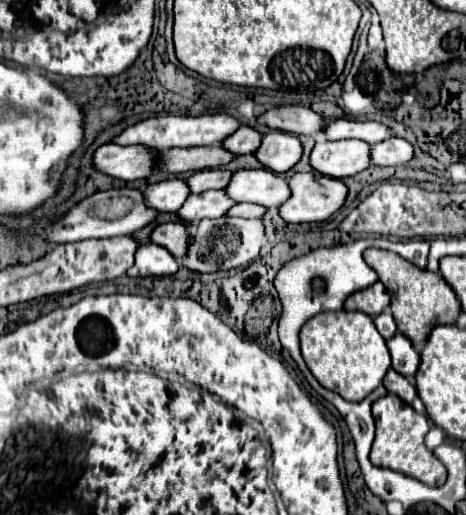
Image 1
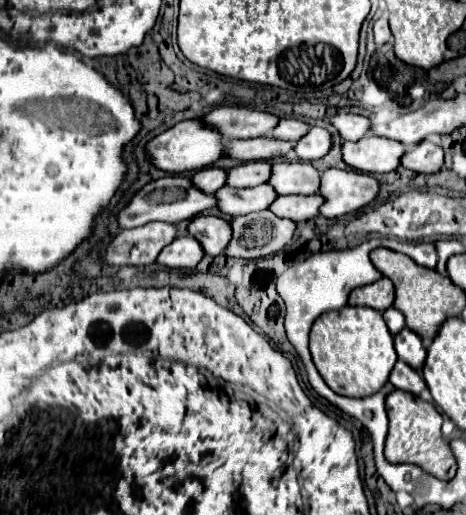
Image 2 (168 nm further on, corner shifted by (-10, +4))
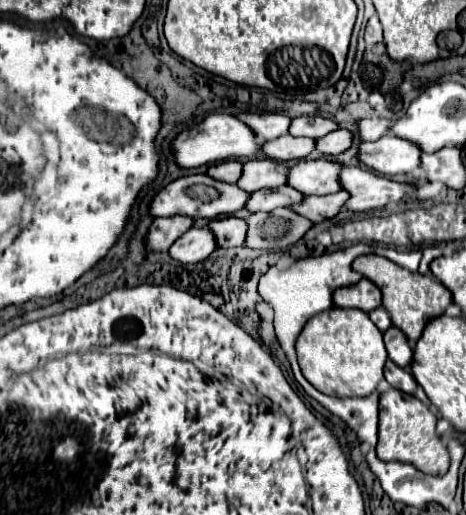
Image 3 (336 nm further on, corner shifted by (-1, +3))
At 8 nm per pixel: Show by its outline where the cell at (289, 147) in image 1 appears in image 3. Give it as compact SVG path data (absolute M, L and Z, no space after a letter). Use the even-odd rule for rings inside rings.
M333 130L331 134L315 140L315 150L321 154L341 154L351 146L353 134L347 130Z

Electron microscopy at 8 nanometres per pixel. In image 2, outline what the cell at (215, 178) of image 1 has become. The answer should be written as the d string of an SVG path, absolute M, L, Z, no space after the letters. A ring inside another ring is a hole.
M252 161L240 167L228 169L228 185L230 187L256 187L268 183L272 175L272 163L268 161Z

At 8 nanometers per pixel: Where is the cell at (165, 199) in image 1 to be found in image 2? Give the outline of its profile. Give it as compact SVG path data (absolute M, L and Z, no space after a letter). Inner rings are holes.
M218 167L200 169L194 173L192 183L204 193L216 193L220 187L226 185L226 169L218 169Z

